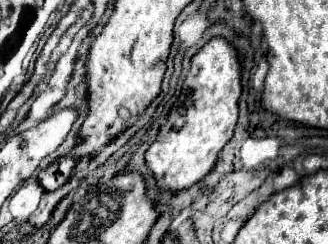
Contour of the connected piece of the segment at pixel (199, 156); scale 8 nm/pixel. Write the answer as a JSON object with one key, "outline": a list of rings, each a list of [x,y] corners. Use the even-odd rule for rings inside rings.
{"outline":[[[222,37],[208,41],[192,57],[192,67],[182,89],[194,89],[194,95],[182,95],[180,103],[170,109],[156,141],[146,151],[146,165],[152,169],[158,187],[170,191],[188,189],[206,177],[218,159],[218,153],[234,133],[238,121],[238,99],[242,95],[238,49]]]}

